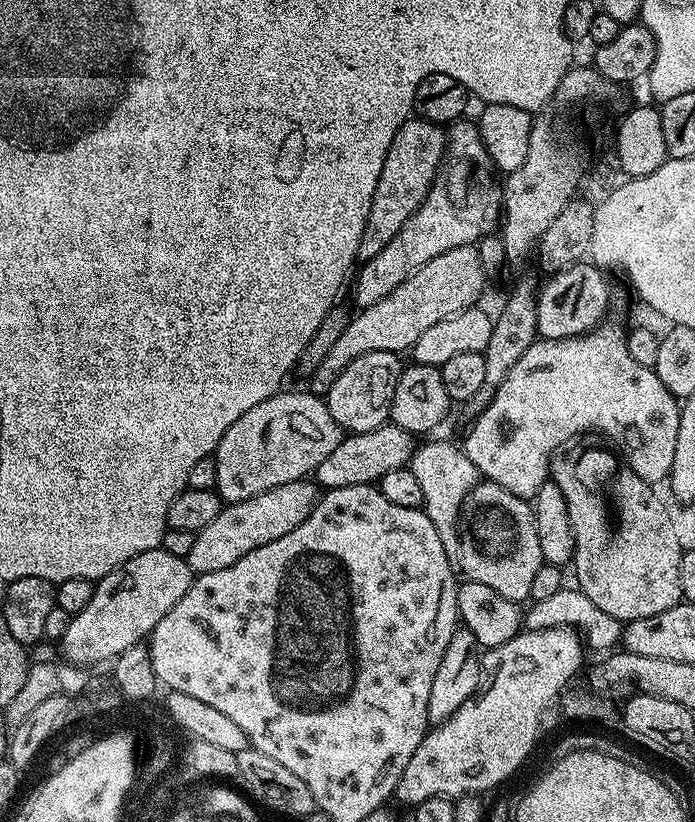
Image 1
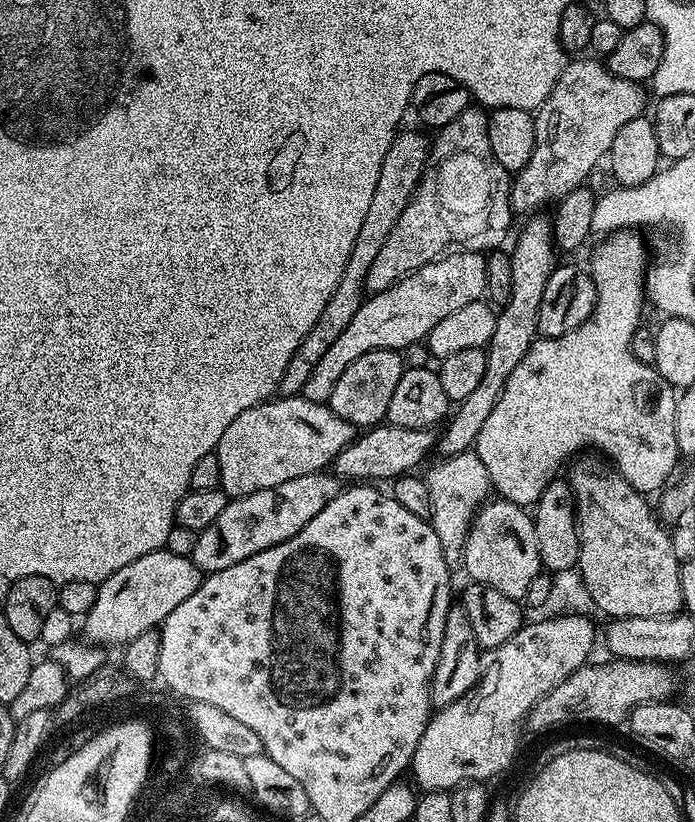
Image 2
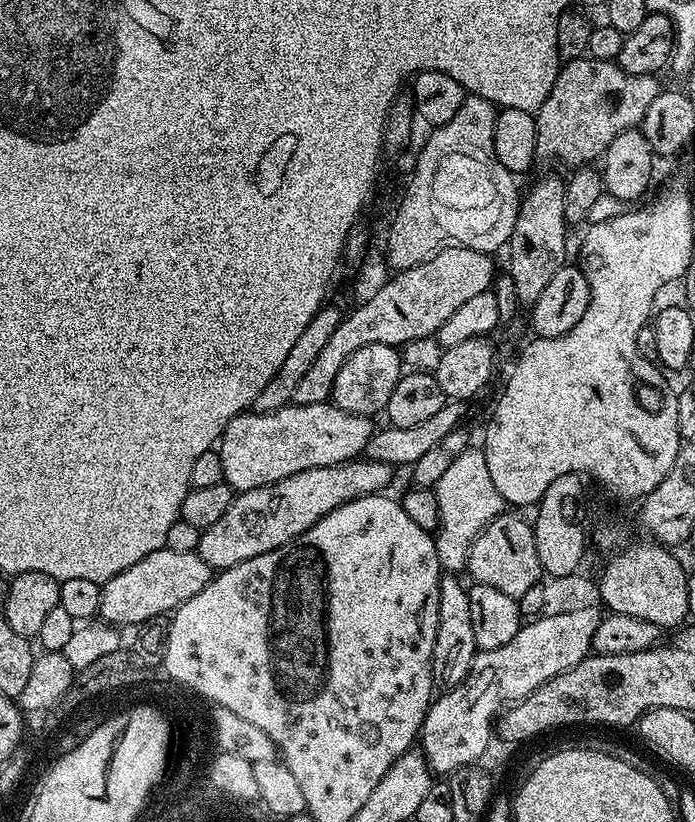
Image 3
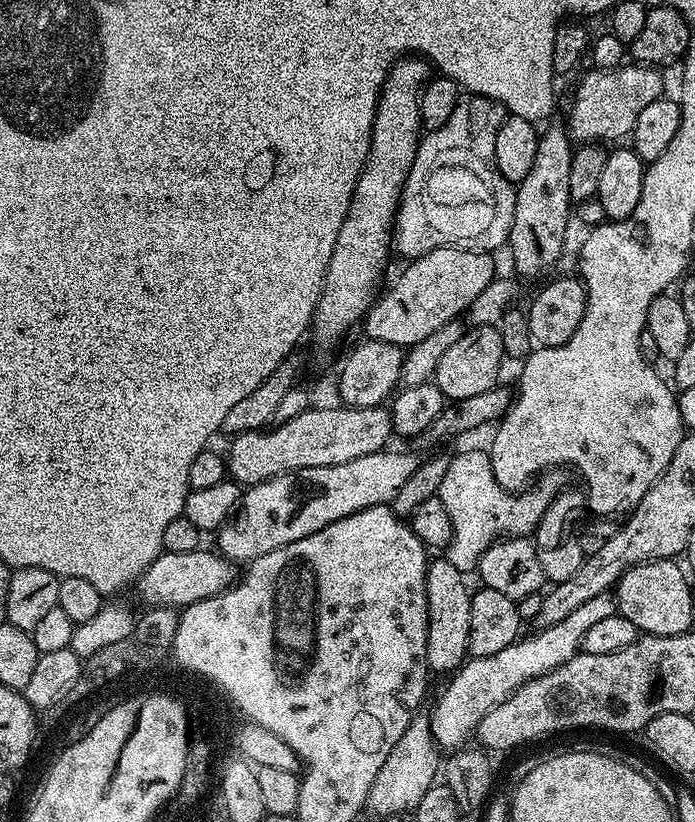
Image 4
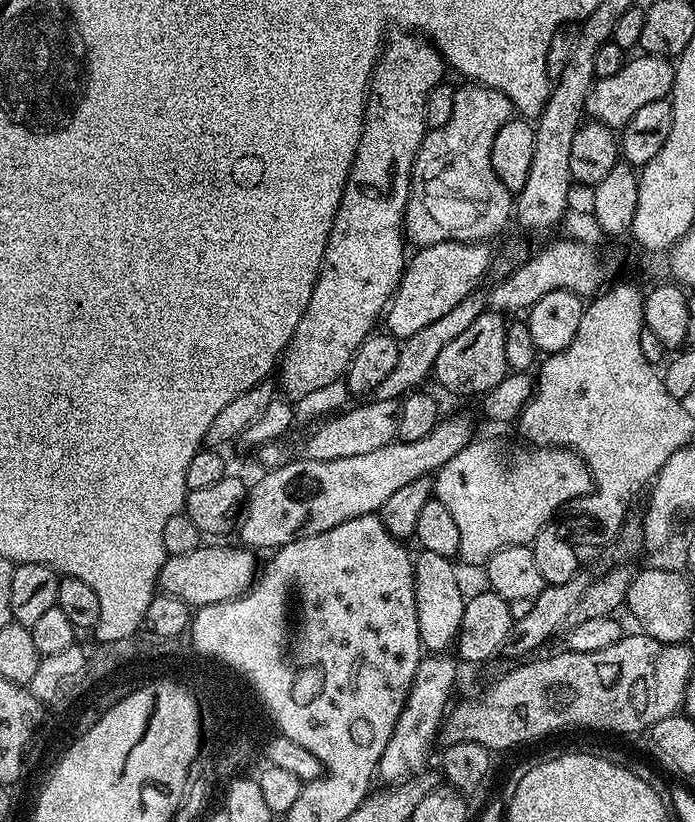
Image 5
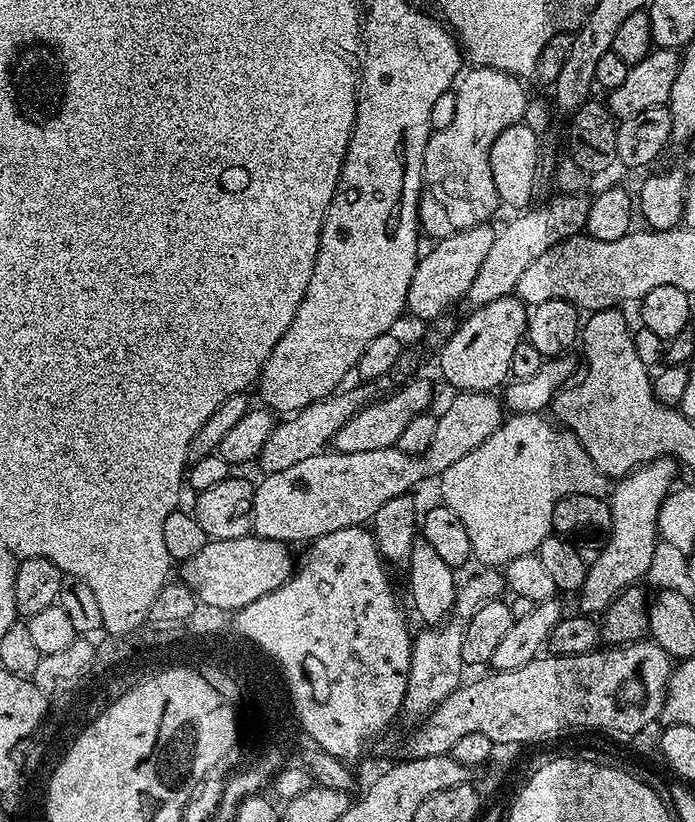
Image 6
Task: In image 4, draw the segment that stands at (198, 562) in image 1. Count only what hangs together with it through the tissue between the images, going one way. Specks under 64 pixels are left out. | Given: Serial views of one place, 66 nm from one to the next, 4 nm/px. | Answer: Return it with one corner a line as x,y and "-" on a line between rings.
388,451
366,454
338,466
294,470
251,485
243,493
236,511
215,533
219,555
233,562
251,562
262,554
270,554
270,550
298,542
298,538
318,534
318,530
330,526
330,522
338,522
338,518
346,518
370,506
388,504
421,461
421,457
412,452

